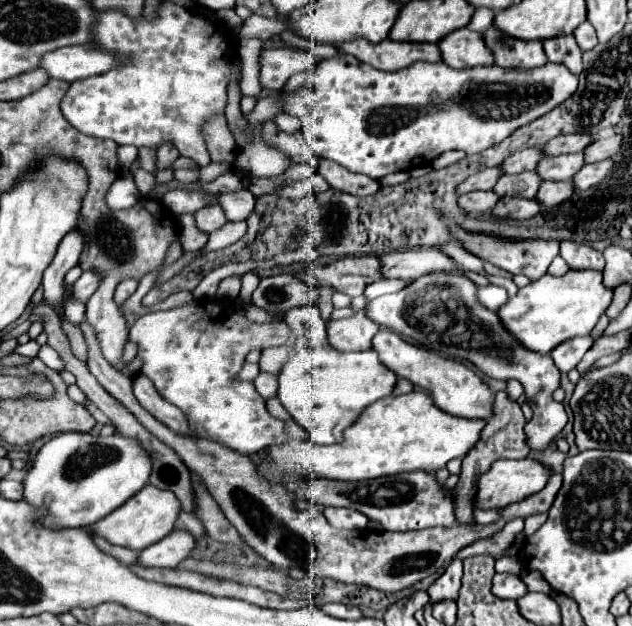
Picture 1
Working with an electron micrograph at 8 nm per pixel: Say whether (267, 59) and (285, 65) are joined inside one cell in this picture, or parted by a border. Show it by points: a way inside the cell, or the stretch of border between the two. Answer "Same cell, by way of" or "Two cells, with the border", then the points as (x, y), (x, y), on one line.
Same cell, by way of (285, 64)

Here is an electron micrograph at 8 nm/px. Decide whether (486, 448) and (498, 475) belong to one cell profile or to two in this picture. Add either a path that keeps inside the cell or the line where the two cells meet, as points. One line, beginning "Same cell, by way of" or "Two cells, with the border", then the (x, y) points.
Two cells, with the border (476, 509), (474, 507), (474, 497), (478, 492), (479, 478), (486, 474), (486, 471), (489, 471), (497, 460), (525, 459), (528, 457)

